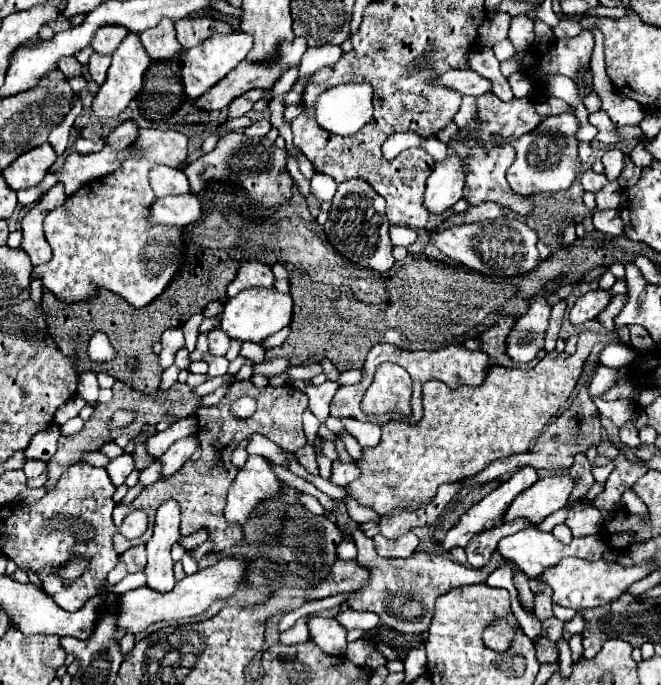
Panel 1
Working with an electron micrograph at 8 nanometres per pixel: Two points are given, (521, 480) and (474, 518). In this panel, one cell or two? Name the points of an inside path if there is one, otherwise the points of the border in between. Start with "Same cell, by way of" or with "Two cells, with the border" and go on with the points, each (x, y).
Same cell, by way of (497, 504)

